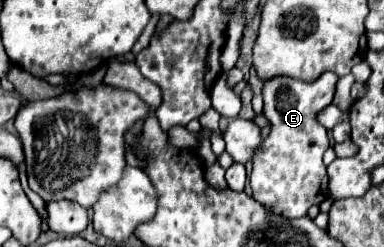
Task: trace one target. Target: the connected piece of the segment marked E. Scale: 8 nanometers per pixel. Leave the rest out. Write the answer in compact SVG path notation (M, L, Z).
M323 73L315 83L305 85L303 81L291 81L289 77L279 77L277 81L269 81L269 85L263 87L263 115L269 121L269 135L263 139L261 149L253 155L253 171L249 177L249 183L253 187L253 199L261 201L263 205L269 205L277 209L283 217L303 217L307 215L311 205L319 205L327 199L327 169L323 165L323 153L329 149L327 129L317 121L317 115L321 109L331 105L335 95L335 83L339 77L335 73Z

